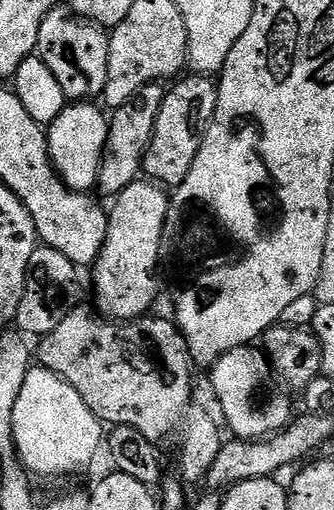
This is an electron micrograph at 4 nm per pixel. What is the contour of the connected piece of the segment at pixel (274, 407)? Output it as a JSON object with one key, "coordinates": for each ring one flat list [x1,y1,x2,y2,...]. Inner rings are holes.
{"coordinates":[[258,346,237,347,225,353,210,368,209,375,215,399,231,426,232,436,252,441,265,439,283,431,290,424,293,418,291,399,281,388,274,387,276,376,270,358]]}

